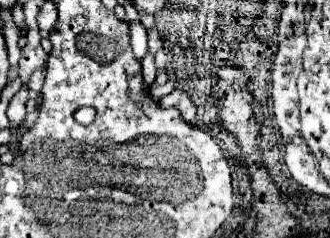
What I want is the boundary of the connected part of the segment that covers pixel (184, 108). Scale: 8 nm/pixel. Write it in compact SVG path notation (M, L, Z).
M178 89L172 91L170 95L162 97L158 103L160 103L160 107L174 107L174 109L178 109L186 123L192 123L194 117L196 117L196 105L192 103L192 99L186 93L180 93Z

